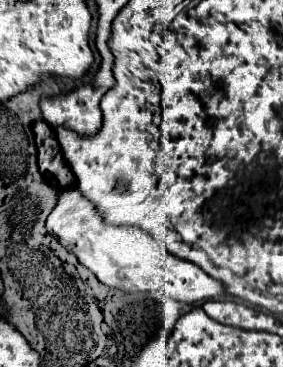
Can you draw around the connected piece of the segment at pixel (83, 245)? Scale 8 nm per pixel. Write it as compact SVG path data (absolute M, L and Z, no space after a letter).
M72 186L72 190L60 190L58 204L46 220L46 230L52 236L56 236L58 242L62 242L62 246L68 248L80 260L80 264L84 264L102 284L106 284L110 288L118 288L118 290L124 290L124 292L158 290L158 292L164 292L164 294L172 296L174 300L180 300L180 302L198 302L198 300L204 300L204 298L216 298L216 296L224 294L224 286L220 282L210 278L196 264L172 256L150 234L144 234L144 230L140 230L136 226L112 226L112 224L104 222L100 212L92 206L92 202L88 202L80 194L80 188L76 188L76 186Z

